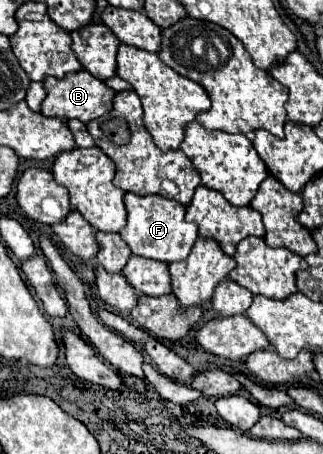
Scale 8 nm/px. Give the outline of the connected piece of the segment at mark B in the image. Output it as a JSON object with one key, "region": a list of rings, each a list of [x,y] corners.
{"region":[[[86,70],[80,72],[72,72],[66,78],[44,78],[44,90],[46,90],[46,98],[42,100],[42,114],[46,116],[56,116],[62,120],[70,120],[70,118],[78,118],[80,122],[90,122],[96,120],[104,114],[108,114],[112,110],[112,98],[114,98],[114,90],[108,88],[102,80],[94,78],[92,74],[88,74]]]}

